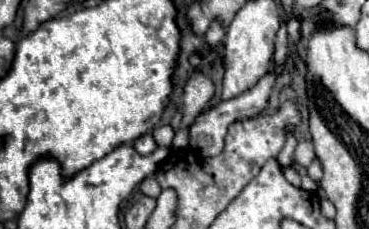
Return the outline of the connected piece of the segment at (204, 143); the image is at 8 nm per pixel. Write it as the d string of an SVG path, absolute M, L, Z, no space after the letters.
M268 73L252 89L244 91L242 95L238 95L238 97L234 97L230 101L222 101L220 105L212 107L208 113L198 115L198 119L190 127L190 147L192 149L202 149L202 157L206 157L206 155L218 155L218 151L222 151L222 143L224 143L226 131L228 131L228 125L234 123L236 119L254 117L254 115L262 113L264 107L268 105L268 97L270 97L270 91L272 91L274 83L276 83L276 75Z

